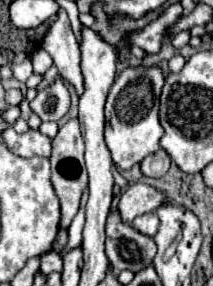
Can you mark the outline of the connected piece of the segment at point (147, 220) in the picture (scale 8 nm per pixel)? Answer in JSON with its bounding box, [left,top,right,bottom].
[130,212,160,236]

